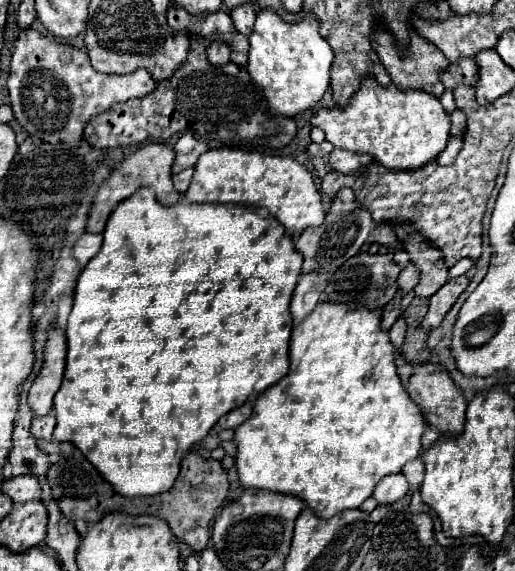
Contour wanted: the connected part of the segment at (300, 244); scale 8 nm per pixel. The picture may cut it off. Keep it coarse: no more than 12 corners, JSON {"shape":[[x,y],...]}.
{"shape":[[341,188],[319,228],[303,230],[303,272],[337,270],[373,234],[397,244],[393,228],[375,222]]}

